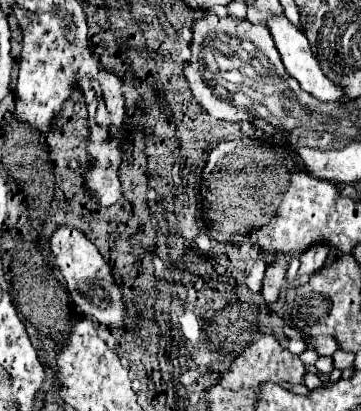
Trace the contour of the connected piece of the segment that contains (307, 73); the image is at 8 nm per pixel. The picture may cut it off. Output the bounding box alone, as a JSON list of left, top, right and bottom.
[266,16,344,102]

